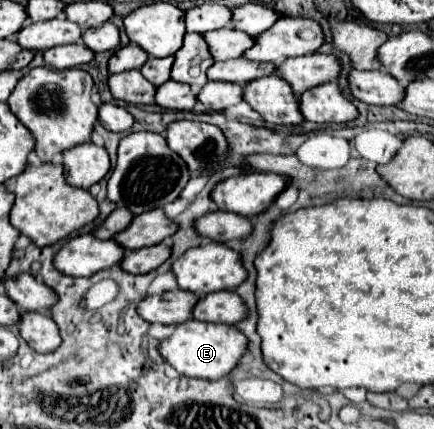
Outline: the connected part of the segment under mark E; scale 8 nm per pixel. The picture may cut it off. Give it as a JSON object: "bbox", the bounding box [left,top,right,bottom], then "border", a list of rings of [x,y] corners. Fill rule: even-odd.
{"bbox":[159,320,247,380],"border":[[[187,320],[175,324],[175,330],[169,338],[159,342],[159,352],[167,364],[171,364],[181,376],[219,380],[229,374],[241,360],[247,350],[247,338],[235,326],[225,324],[209,324],[201,320]]]}

